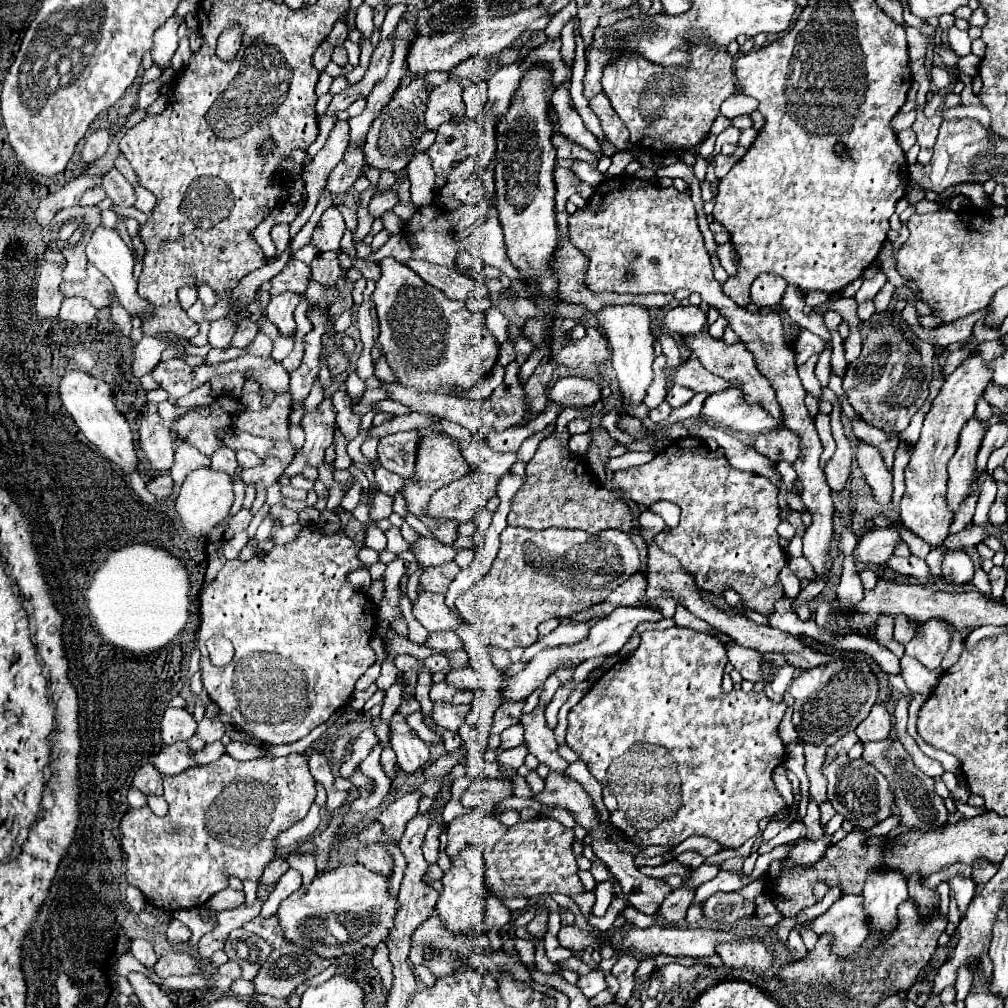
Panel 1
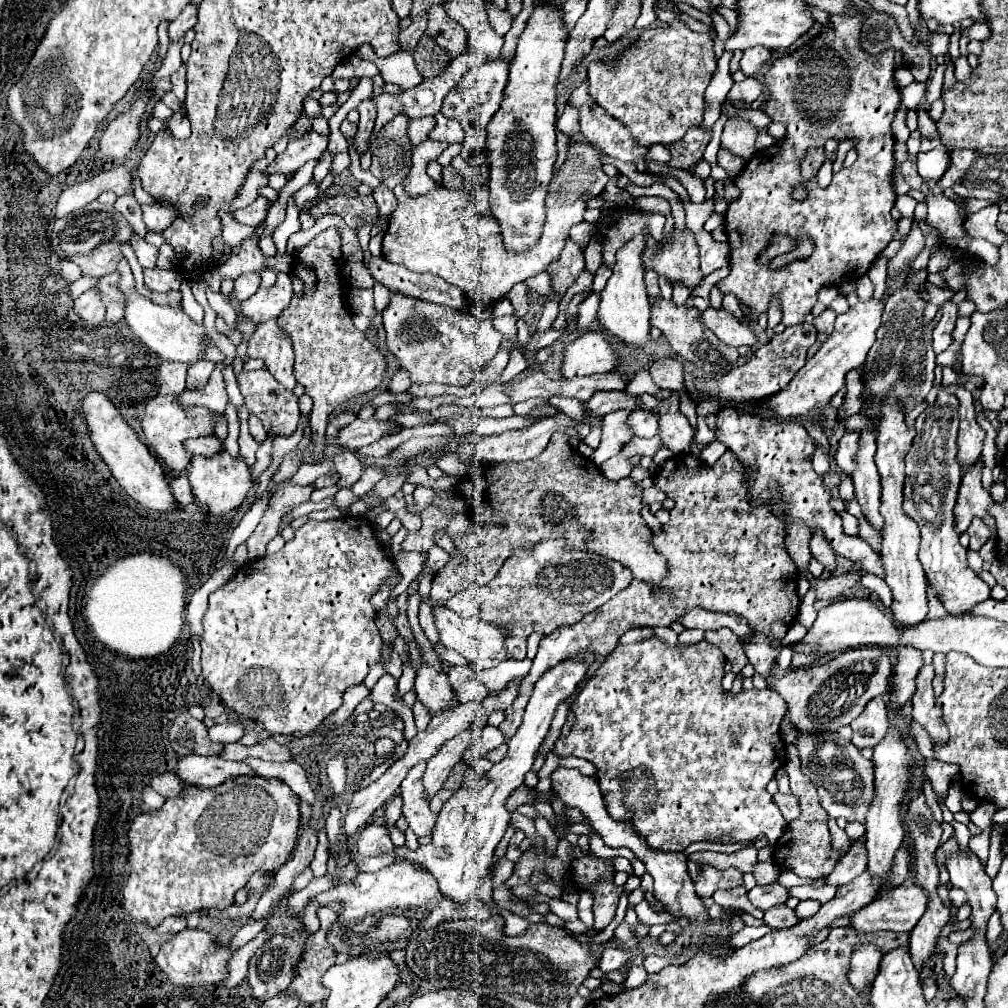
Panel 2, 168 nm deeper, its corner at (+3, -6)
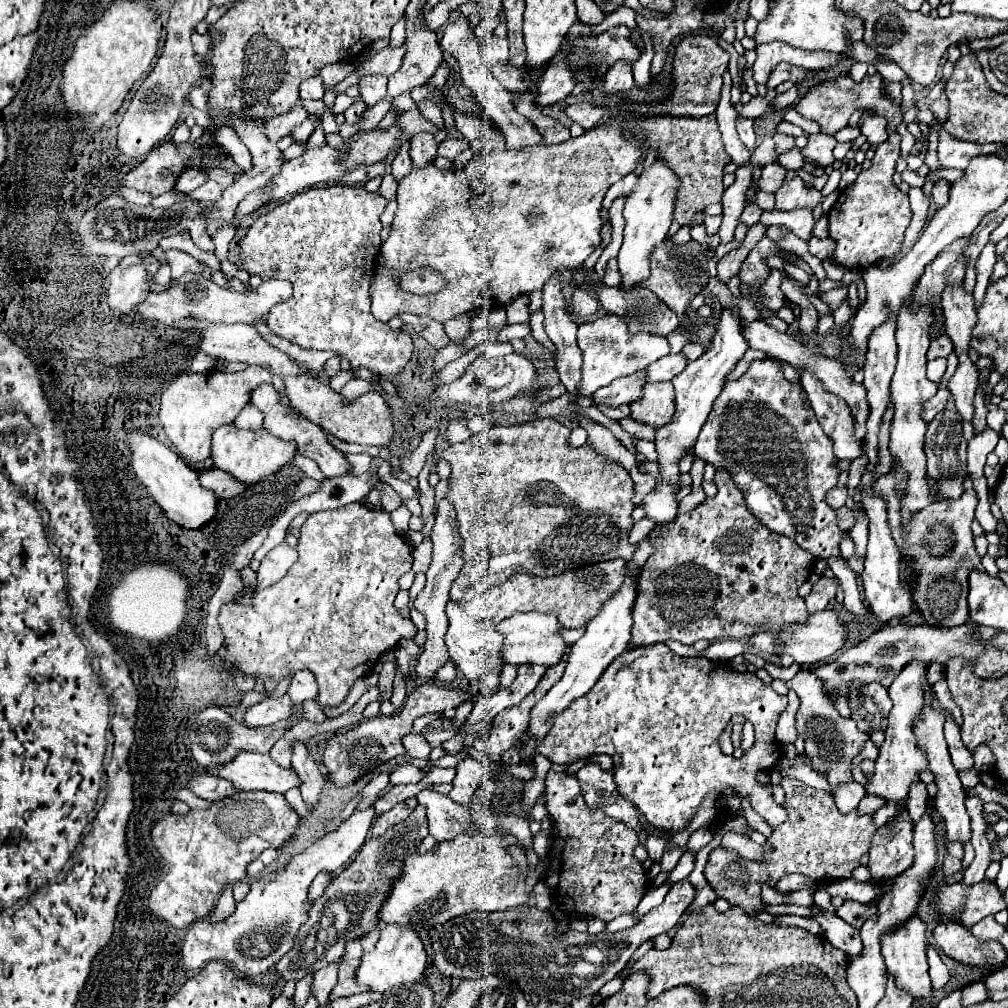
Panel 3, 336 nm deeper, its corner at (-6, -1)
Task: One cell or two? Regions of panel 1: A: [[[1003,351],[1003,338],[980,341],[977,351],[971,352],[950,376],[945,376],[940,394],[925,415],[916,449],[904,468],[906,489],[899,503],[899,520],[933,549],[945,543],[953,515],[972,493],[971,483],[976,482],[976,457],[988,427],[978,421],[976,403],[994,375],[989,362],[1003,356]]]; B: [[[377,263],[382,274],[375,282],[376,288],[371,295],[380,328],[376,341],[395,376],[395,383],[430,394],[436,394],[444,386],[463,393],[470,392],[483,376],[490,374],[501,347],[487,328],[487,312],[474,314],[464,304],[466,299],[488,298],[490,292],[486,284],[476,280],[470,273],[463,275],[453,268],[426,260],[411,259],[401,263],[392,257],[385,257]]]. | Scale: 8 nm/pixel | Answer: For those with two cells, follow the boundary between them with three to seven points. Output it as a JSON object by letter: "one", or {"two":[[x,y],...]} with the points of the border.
{"A":{"two":[[975,415],[958,432],[956,449],[947,463],[945,502],[953,514]]},"B":{"two":[[404,263],[426,282],[440,289],[448,297],[463,301]]}}

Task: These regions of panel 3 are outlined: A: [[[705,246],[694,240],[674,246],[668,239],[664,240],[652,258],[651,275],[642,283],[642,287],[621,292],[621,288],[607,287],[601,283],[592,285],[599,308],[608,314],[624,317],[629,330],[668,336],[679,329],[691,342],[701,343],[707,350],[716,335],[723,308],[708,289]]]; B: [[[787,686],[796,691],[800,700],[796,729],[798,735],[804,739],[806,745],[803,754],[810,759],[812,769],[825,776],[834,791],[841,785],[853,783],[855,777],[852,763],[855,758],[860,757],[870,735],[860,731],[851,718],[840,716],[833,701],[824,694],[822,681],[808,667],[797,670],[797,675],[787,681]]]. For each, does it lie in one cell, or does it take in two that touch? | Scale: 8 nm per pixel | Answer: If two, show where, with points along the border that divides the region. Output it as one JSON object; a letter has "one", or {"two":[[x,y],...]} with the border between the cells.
{"A":{"two":[[642,287],[651,290],[675,313],[678,317],[679,328]]},"B":"one"}

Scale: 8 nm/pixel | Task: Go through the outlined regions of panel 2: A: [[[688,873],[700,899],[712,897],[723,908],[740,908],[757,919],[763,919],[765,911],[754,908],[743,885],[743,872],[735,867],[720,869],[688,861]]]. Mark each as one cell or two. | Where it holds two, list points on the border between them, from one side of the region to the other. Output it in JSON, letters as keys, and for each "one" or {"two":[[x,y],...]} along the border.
{"A":{"two":[[742,885],[739,884],[730,889],[717,890],[712,896]]}}

